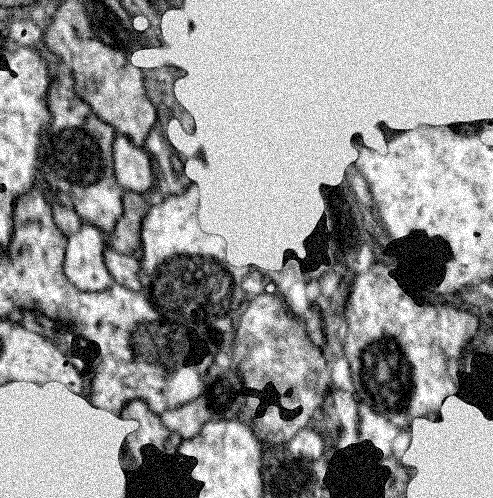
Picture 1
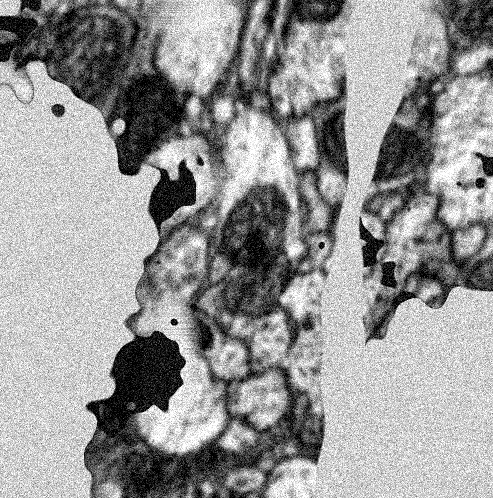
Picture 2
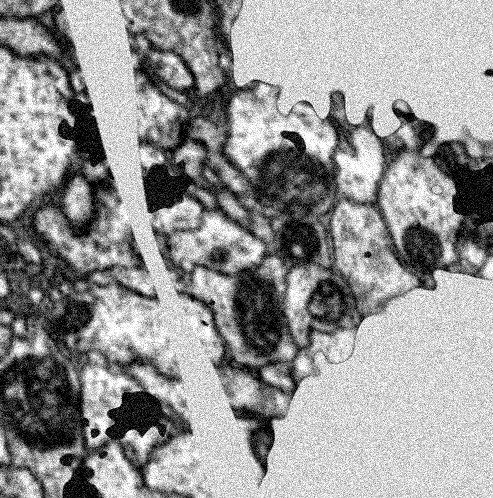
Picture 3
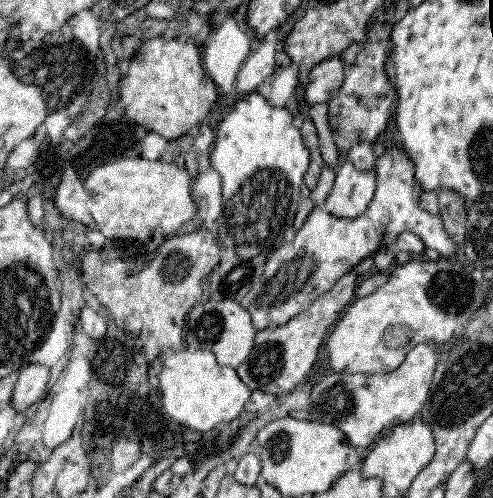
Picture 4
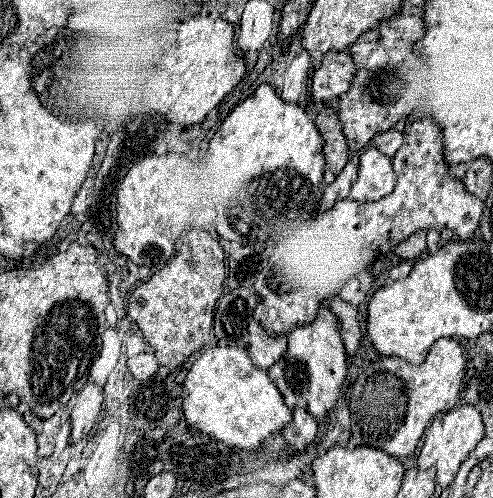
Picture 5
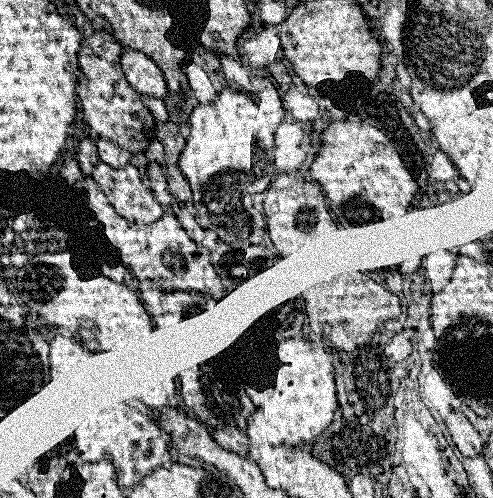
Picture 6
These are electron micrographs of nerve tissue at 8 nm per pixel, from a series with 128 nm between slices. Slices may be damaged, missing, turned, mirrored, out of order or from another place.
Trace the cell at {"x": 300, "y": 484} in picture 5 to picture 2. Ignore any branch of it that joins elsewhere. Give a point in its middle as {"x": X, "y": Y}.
{"x": 244, "y": 479}

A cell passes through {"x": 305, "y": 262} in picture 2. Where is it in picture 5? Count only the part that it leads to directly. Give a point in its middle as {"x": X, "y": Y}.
{"x": 344, "y": 180}

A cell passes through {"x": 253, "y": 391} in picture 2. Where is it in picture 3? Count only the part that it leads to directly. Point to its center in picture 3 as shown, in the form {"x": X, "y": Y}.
{"x": 248, "y": 302}

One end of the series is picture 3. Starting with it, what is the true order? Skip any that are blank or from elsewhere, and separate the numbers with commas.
3, 6, 4, 5, 1, 2

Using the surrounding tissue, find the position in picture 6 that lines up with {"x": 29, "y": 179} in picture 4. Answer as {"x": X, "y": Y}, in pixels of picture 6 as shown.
{"x": 429, "y": 194}

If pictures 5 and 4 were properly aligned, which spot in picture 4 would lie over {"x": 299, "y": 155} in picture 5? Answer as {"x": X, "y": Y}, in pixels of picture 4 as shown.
{"x": 284, "y": 164}

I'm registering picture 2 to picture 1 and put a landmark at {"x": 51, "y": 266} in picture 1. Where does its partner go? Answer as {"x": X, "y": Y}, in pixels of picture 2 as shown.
{"x": 401, "y": 239}

